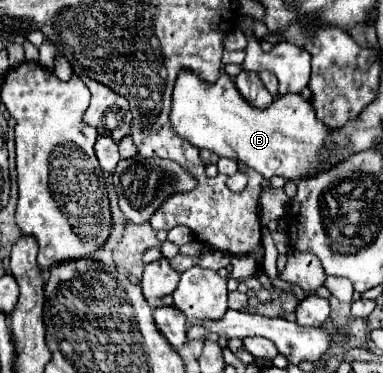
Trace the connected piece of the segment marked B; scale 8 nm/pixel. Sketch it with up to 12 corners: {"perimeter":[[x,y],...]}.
{"perimeter":[[180,70],[170,124],[266,180],[340,164],[308,100],[268,108],[226,72]]}

